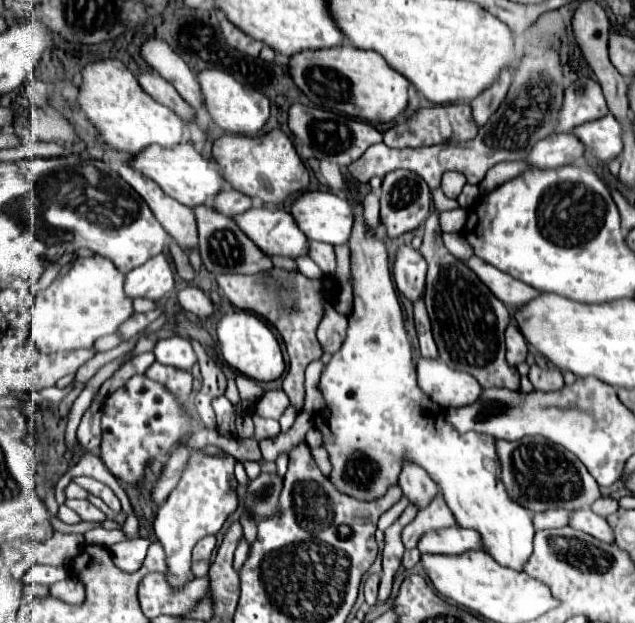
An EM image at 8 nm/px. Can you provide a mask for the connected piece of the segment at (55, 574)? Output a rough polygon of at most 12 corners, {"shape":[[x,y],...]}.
{"shape":[[35,564],[23,584],[51,586],[69,576],[65,566]]}

